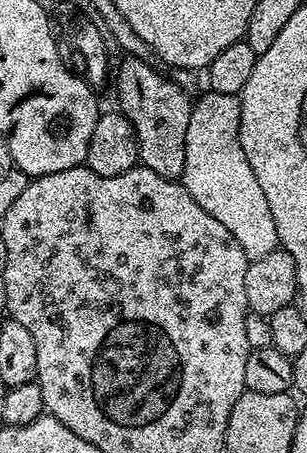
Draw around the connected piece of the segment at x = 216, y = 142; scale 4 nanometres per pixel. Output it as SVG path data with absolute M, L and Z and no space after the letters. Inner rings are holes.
M211 90L204 94L196 96L191 121L187 121L187 161L180 182L239 241L243 253L252 261L278 250L275 217L271 217L271 205L267 205L255 169L251 169L247 153L241 148L240 98Z

